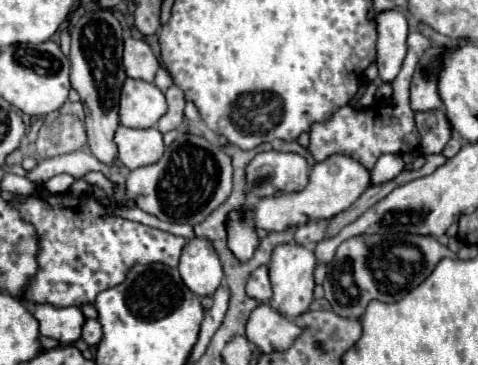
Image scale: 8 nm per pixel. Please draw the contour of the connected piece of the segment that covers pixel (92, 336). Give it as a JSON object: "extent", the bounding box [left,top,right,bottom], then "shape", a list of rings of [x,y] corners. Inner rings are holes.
{"extent":[82,318,102,346],"shape":[[[86,318],[84,326],[82,326],[82,340],[88,344],[88,346],[94,346],[98,344],[102,338],[102,326],[98,320],[94,318]]]}

